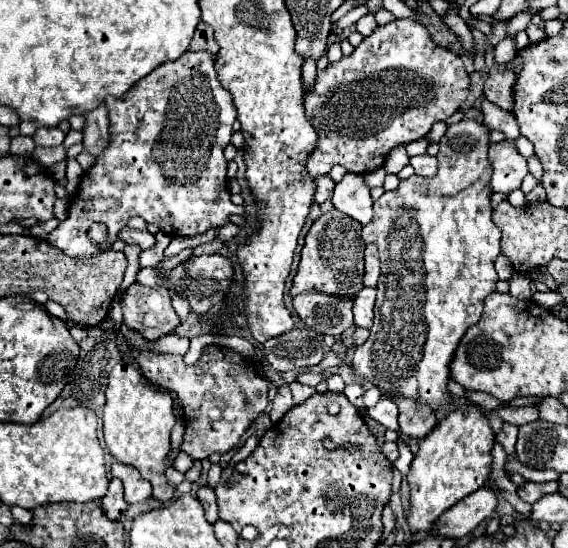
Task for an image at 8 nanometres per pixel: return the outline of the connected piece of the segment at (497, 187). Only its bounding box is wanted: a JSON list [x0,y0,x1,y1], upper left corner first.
[489,139,529,193]

